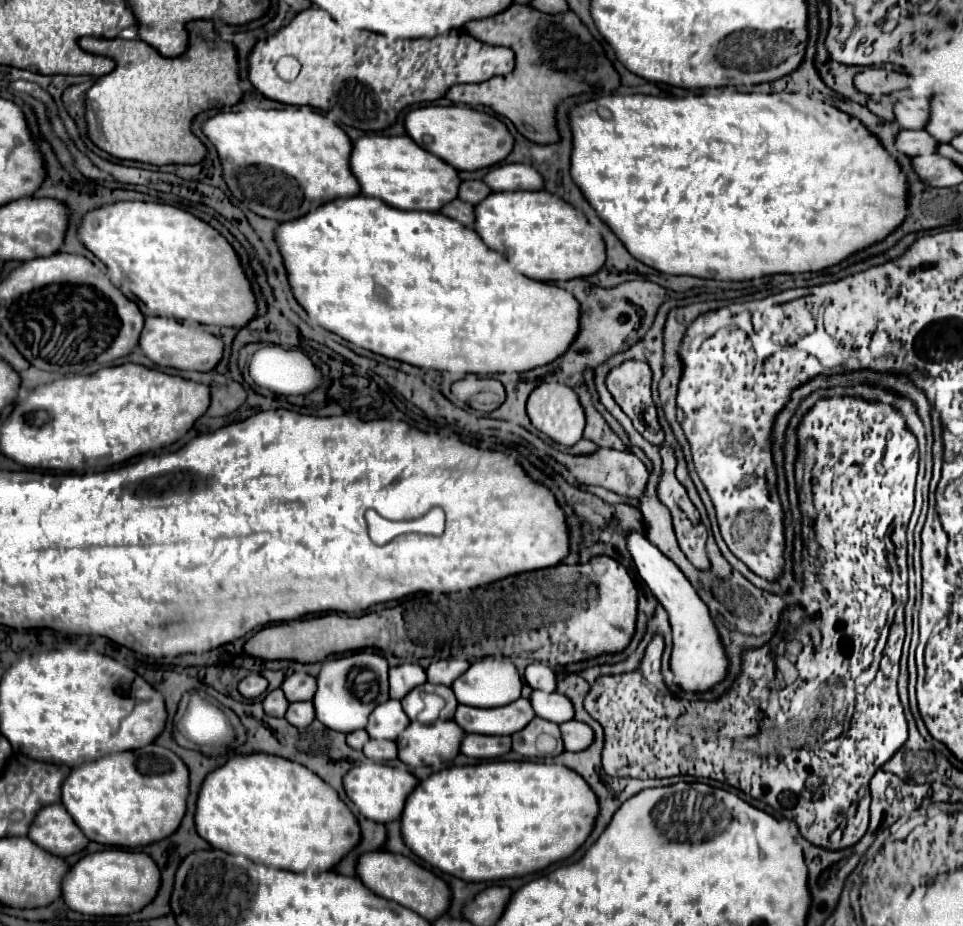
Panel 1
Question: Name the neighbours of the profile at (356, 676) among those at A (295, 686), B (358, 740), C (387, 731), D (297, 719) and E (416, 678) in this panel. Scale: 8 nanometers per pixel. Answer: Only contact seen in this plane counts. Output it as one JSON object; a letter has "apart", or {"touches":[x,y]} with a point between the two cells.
{"A":{"touches":[316,689]},"B":{"touches":[356,730]},"C":{"touches":[372,711]},"D":{"touches":[314,709]},"E":{"touches":[388,683]}}

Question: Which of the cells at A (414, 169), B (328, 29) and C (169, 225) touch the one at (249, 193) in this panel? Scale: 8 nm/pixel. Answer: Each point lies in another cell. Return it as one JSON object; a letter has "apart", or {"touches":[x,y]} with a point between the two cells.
{"A":{"touches":[352,171]},"B":{"touches":[336,122]},"C":"apart"}

